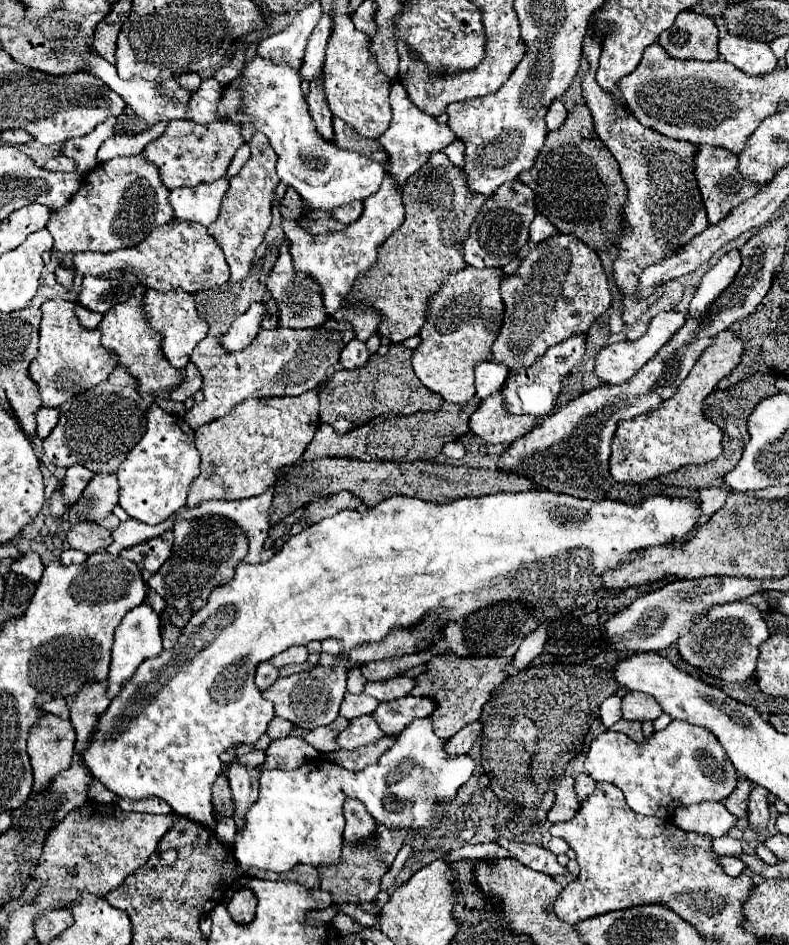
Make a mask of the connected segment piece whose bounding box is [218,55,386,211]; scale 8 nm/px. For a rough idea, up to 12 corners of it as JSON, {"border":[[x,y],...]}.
{"border":[[258,55],[218,113],[264,133],[318,211],[378,191],[382,163],[318,135],[298,71]]}

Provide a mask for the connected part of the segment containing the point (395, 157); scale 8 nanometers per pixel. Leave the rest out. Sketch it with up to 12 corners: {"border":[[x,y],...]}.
{"border":[[398,81],[378,141],[400,185],[456,135],[418,111]]}

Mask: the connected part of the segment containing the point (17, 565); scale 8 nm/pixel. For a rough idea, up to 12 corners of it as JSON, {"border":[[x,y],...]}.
{"border":[[28,551],[12,563],[16,575],[40,581],[44,565]]}

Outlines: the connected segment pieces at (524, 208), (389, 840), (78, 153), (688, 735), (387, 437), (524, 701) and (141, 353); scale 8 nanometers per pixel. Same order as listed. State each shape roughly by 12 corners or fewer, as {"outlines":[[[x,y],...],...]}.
{"outlines":[[[504,183],[464,243],[472,267],[504,267],[530,239],[534,193]],[[386,829],[366,847],[344,843],[340,865],[318,867],[334,903],[378,895],[408,831]],[[114,119],[92,133],[66,141],[62,153],[80,175],[94,171],[102,141],[112,137]],[[708,729],[590,743],[584,767],[630,809],[724,801],[738,777]],[[478,397],[436,413],[380,415],[336,435],[302,459],[426,461],[468,433]],[[608,651],[528,667],[480,715],[502,805],[546,813],[602,701]],[[142,299],[106,311],[102,345],[136,379],[140,395],[164,395],[182,369],[162,359],[162,337],[146,327]]]}

